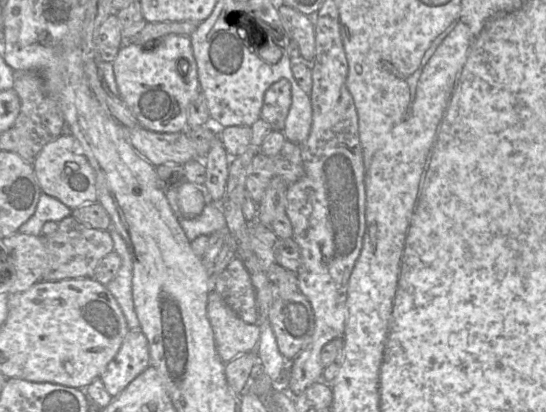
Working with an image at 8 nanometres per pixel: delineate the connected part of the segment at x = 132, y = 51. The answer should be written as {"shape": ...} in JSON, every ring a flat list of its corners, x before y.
{"shape":[[170,34,160,40,157,46,146,50,144,46,124,43,112,62,116,84,124,103,132,111,140,126,155,132,176,133,187,129,187,113,190,103,196,99,200,83,197,64,188,36]]}

